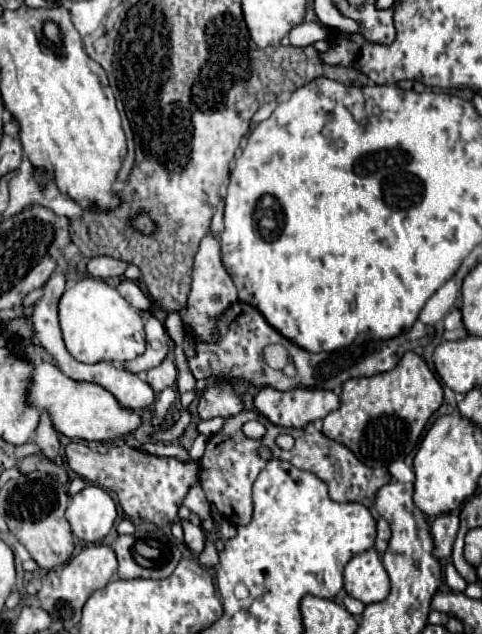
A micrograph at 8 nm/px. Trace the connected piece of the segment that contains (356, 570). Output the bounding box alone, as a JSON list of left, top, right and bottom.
[343,549,389,605]

